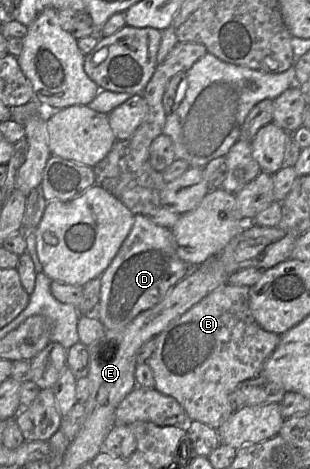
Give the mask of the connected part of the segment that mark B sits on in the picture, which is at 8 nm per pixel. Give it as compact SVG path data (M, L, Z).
M225 284L209 293L156 336L156 348L146 361L154 376L154 389L175 398L190 420L214 429L234 412L229 396L237 385L260 374L263 364L280 341L280 335L264 330L254 319L249 306L249 291L248 286Z

